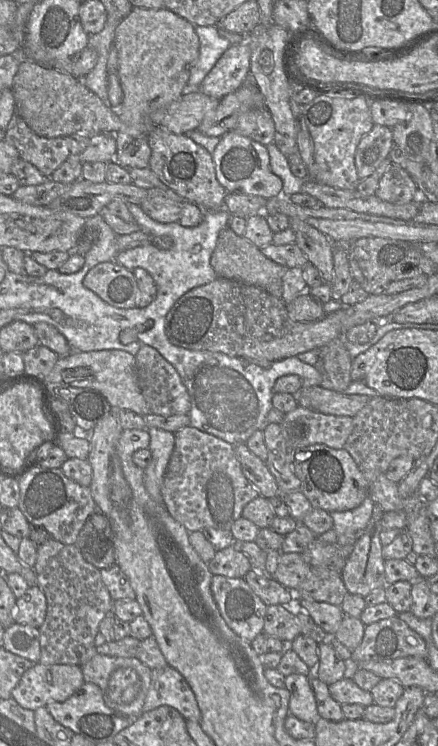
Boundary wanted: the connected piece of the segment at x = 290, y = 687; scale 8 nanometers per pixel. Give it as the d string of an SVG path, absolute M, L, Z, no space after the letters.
M301 674L288 675L285 677L284 687L290 693L289 714L315 724L319 714L309 678Z

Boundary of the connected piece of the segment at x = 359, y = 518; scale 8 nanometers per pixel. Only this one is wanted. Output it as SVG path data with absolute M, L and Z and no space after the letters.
M367 496L360 506L355 509L330 512L333 528L318 537L322 542L340 545L355 545L357 539L364 534L374 510L373 500Z

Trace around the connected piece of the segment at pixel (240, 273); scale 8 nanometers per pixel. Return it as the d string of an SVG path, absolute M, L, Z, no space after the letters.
M230 227L221 230L218 236L211 256L211 266L220 278L254 285L277 298L282 298L282 279L287 268L267 258L262 254L260 248L244 236L237 235Z

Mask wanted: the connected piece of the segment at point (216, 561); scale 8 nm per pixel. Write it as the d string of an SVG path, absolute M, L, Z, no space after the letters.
M233 544L217 551L208 567L213 575L229 578L244 578L252 569L250 558L237 550Z

